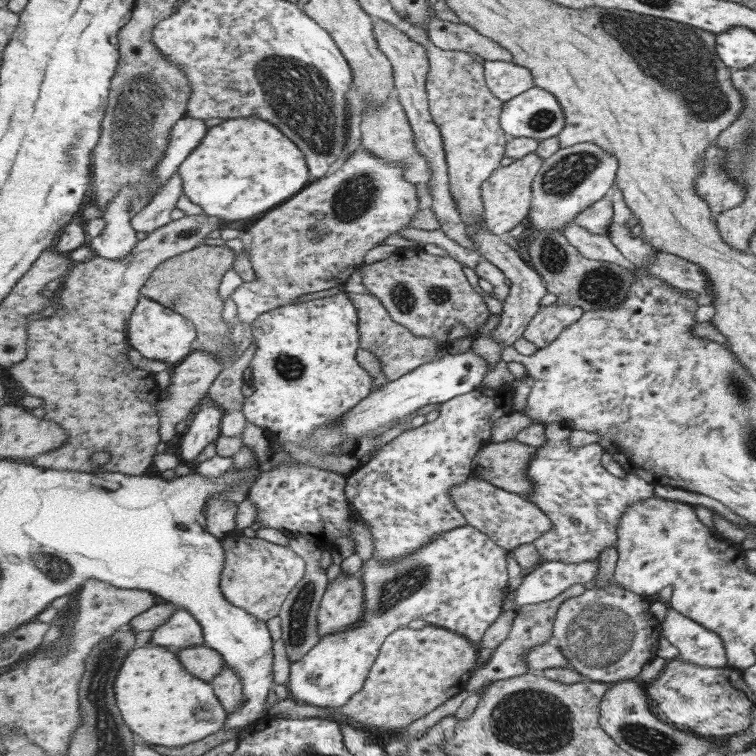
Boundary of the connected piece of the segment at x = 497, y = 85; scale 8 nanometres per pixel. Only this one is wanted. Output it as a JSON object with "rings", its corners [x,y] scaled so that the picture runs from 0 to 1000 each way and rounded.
{"rings":[[[643,81],[642,104],[649,122],[667,136],[709,112],[701,90],[671,81]]]}

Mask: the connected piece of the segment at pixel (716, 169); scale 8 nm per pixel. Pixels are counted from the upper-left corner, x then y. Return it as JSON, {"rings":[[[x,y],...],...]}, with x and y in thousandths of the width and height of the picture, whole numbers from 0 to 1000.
{"rings":[[[947,188],[935,192],[930,197],[927,229],[925,235],[919,237],[925,262],[935,270],[938,280],[944,287],[962,275],[968,276],[980,270],[985,259],[985,247],[956,226],[956,212],[959,212],[956,194],[948,194]]]}

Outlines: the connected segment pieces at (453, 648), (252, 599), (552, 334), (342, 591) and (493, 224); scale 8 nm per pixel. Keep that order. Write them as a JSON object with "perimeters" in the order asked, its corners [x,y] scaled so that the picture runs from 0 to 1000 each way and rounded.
{"perimeters":[[[[570,825],[550,833],[536,828],[512,843],[483,907],[452,943],[481,960],[530,966],[616,913],[631,886],[627,860],[615,840],[598,833]]],[[[323,708],[298,710],[294,720],[299,725],[300,742],[299,754],[295,754],[294,780],[300,794],[351,823],[369,815],[374,798],[405,761],[405,742],[382,720],[372,722],[340,710],[328,712]]],[[[729,402],[716,406],[712,415],[700,427],[693,446],[698,452],[705,452],[713,462],[722,460],[738,450],[757,429],[766,427],[775,411],[759,403],[737,405]]],[[[448,758],[435,770],[422,806],[422,841],[456,836],[470,828],[483,804],[483,774],[475,767],[475,758]]],[[[705,201],[675,218],[661,221],[639,242],[642,291],[649,308],[668,312],[669,307],[676,307],[676,302],[687,299],[698,288],[705,270],[705,241],[718,216],[718,212]]]]}

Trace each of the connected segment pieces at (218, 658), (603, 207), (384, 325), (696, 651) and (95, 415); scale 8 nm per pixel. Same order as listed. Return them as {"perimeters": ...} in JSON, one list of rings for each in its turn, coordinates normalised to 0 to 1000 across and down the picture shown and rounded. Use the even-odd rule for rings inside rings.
{"perimeters":[[[[274,853],[238,858],[235,866],[251,890],[278,903],[292,892],[299,878],[294,864]]],[[[806,262],[790,265],[779,275],[766,280],[766,287],[761,288],[763,298],[774,300],[784,310],[806,312],[807,299],[812,294],[812,270]]],[[[483,385],[480,389],[463,389],[463,394],[475,410],[475,439],[479,440],[479,460],[493,466],[507,483],[507,495],[515,505],[534,499],[540,492],[573,479],[578,470],[590,463],[581,447],[554,446],[542,434],[528,429],[516,418],[509,403],[495,390]]],[[[884,799],[880,820],[873,823],[877,844],[896,857],[898,872],[930,882],[960,881],[956,851],[948,839],[893,810]]],[[[271,283],[247,284],[241,290],[226,292],[205,307],[189,311],[179,331],[163,344],[144,344],[124,335],[120,341],[101,347],[94,354],[94,360],[83,370],[86,381],[73,389],[75,399],[83,407],[73,410],[73,415],[65,421],[44,422],[36,429],[38,471],[36,476],[30,476],[28,484],[22,481],[15,487],[15,495],[28,505],[28,511],[41,524],[60,529],[57,534],[57,540],[62,542],[60,556],[83,561],[83,566],[89,566],[94,574],[94,585],[86,593],[46,603],[40,610],[41,614],[70,619],[70,622],[94,622],[94,624],[124,624],[135,620],[139,624],[165,624],[173,630],[187,630],[197,622],[197,616],[208,603],[205,595],[216,582],[213,552],[209,550],[210,530],[216,528],[216,513],[210,513],[210,503],[205,503],[206,492],[192,491],[171,479],[168,423],[177,417],[188,392],[188,382],[198,370],[204,357],[220,344],[269,323],[276,308],[292,299],[294,292],[292,288],[280,288]],[[126,595],[160,595],[160,598],[126,601]]]]}

